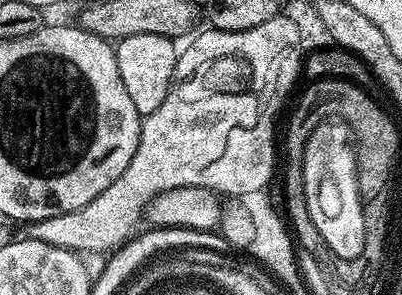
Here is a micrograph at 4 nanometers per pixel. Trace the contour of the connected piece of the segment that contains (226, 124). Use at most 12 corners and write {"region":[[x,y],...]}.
{"region":[[285,16],[181,47],[132,164],[25,237],[126,243],[172,188],[265,191],[304,70]]}

